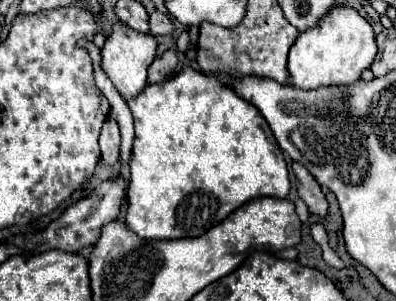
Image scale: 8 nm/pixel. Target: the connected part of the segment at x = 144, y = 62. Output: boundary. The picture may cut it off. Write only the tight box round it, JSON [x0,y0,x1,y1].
[102,24,156,100]

